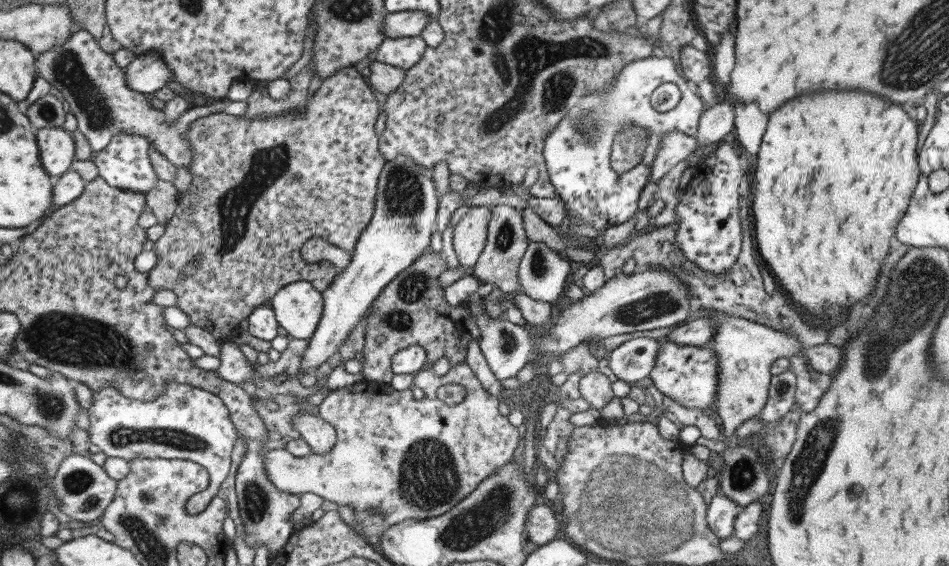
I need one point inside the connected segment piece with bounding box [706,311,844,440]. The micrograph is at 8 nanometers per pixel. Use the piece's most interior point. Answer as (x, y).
(746, 350)

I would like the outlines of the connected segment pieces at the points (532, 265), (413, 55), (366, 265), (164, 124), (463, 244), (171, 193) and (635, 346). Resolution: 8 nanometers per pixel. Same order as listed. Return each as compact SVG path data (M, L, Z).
M529 241L518 267L520 290L531 300L553 307L566 295L570 272L570 260L544 242Z
M422 35L400 38L385 37L375 52L375 60L408 70L421 61L426 50Z
M398 155L385 162L377 184L372 220L362 230L348 266L336 274L332 284L322 292L323 316L304 353L299 376L316 371L322 363L337 354L350 332L368 314L376 298L381 296L384 287L414 264L431 246L432 233L437 230L440 196L432 177L426 176L424 169L417 165L408 155Z
M82 29L72 32L72 36L62 46L54 46L48 52L40 52L40 57L36 59L35 64L38 66L37 75L42 75L44 79L48 79L48 82L52 83L52 86L60 91L60 94L65 99L66 108L77 118L77 129L88 139L94 152L104 150L108 146L108 142L118 134L136 134L136 136L146 138L149 144L154 146L154 150L160 152L175 167L188 170L190 164L192 164L192 149L190 149L190 143L184 139L184 136L190 130L192 122L198 120L198 118L204 118L204 116L220 112L234 116L243 115L248 106L246 101L232 102L226 97L225 99L217 100L212 105L192 107L182 113L177 120L170 121L163 111L152 107L150 103L152 98L148 94L142 94L128 87L126 71L116 64L114 55L105 52L99 47L98 41L94 39L92 33Z
M494 205L474 206L456 225L453 247L462 266L473 268L478 262L487 240L492 207Z
M158 178L158 184L145 195L148 212L152 212L158 223L165 225L178 208L179 194L174 184Z
M632 338L609 353L610 369L626 383L649 377L656 361L660 342L652 338Z

